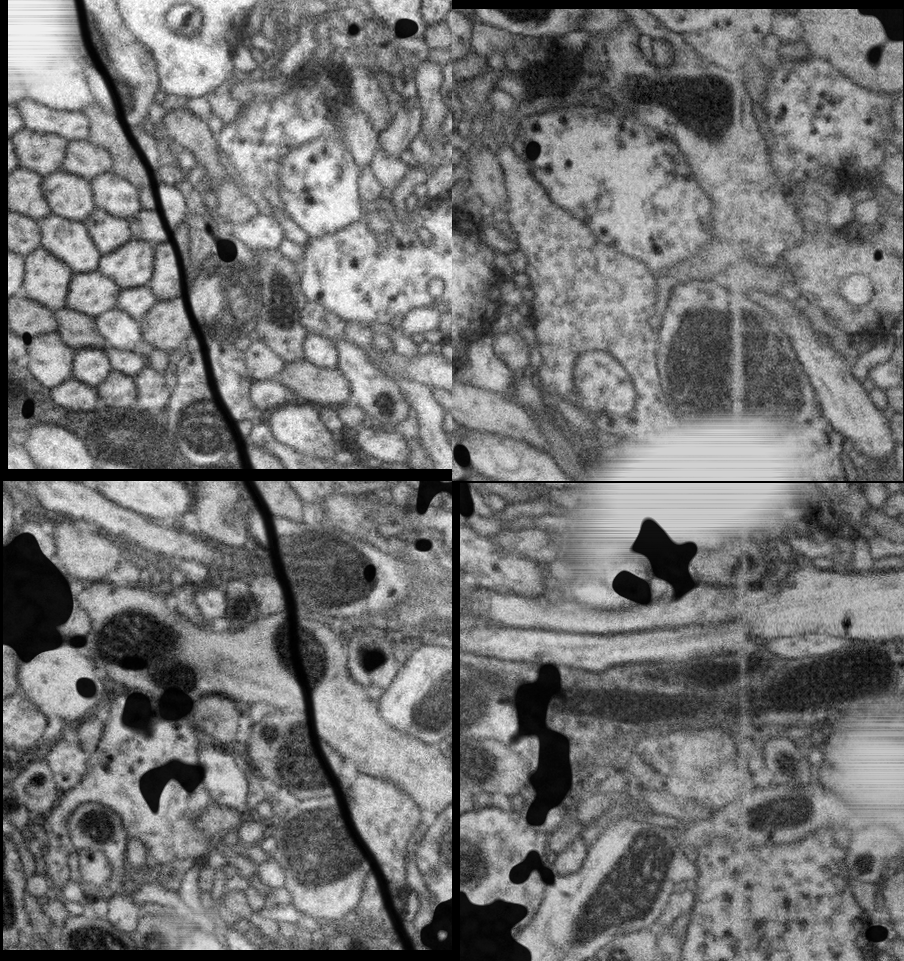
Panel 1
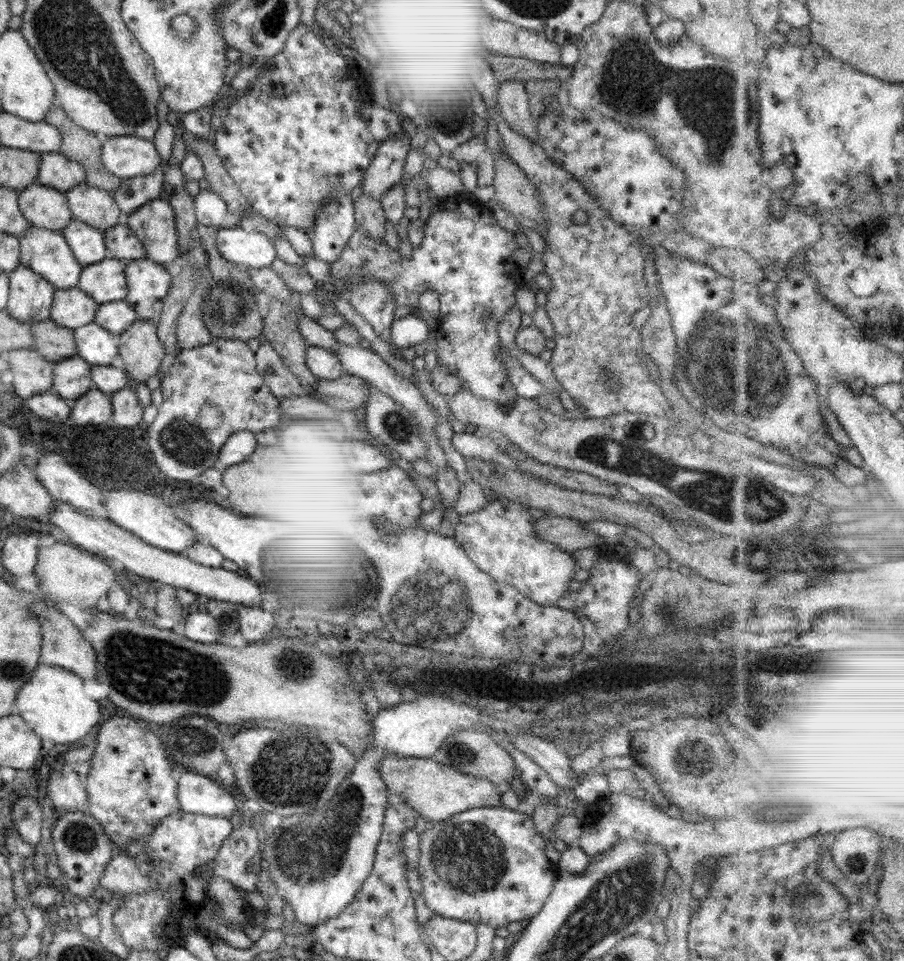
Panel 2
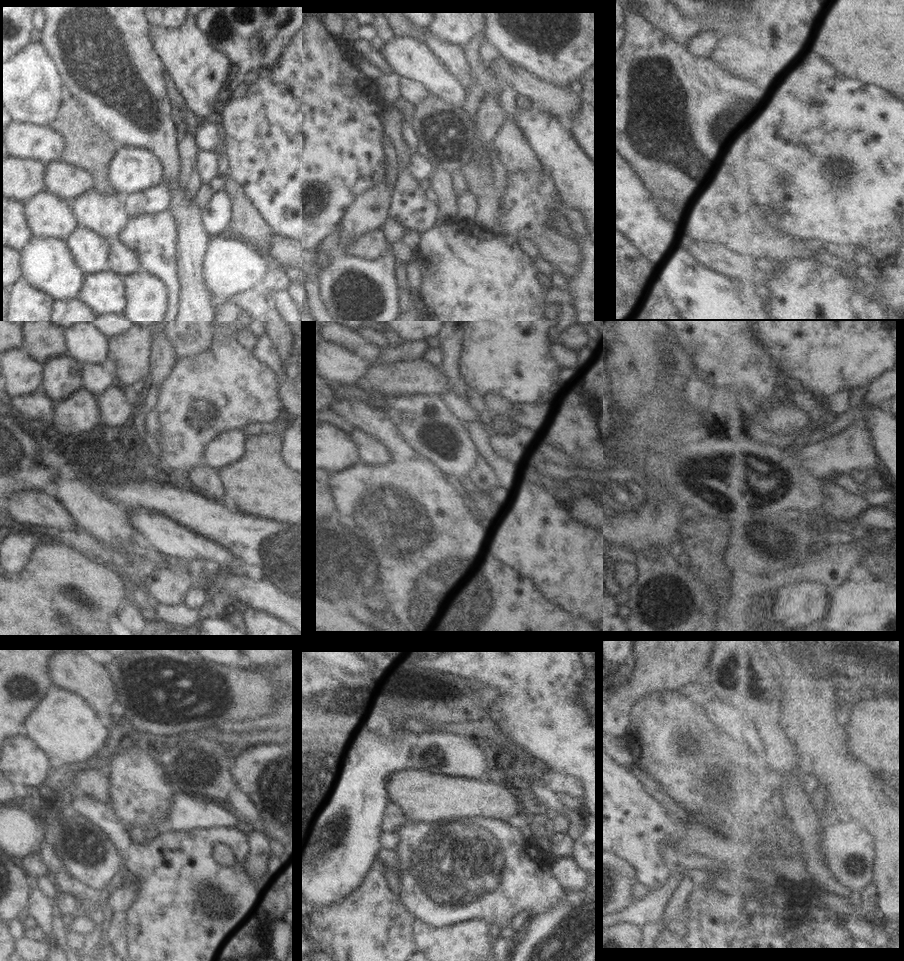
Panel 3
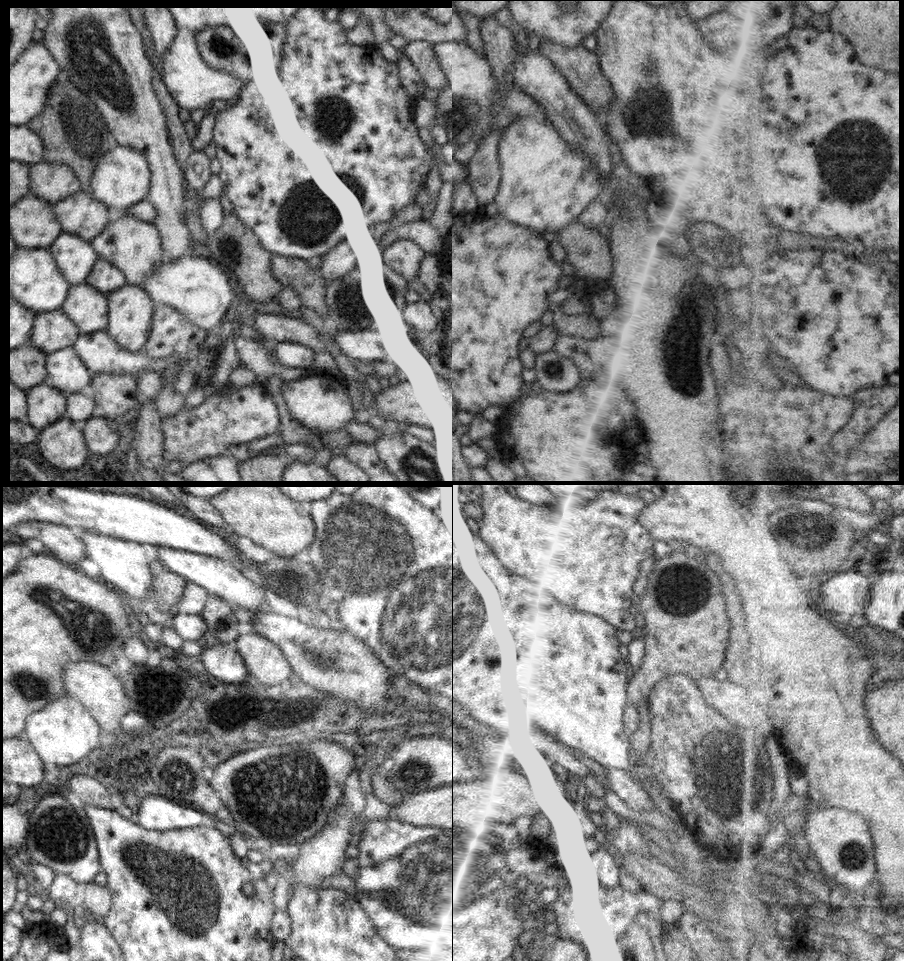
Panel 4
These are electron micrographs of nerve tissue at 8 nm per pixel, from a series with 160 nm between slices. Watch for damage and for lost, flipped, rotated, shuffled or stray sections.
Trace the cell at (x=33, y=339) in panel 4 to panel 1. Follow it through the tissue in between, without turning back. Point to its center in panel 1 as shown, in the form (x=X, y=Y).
(x=90, y=293)

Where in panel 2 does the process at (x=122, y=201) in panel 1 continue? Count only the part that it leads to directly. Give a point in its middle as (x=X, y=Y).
(x=88, y=204)

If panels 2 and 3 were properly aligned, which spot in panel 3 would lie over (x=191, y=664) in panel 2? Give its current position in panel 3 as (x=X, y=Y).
(x=194, y=678)

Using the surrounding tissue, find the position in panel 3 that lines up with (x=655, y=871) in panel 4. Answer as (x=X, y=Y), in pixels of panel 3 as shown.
(x=635, y=875)

